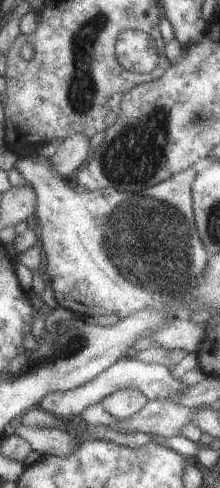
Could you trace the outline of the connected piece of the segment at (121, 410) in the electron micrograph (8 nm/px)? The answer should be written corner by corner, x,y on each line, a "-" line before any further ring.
118,389
106,397
102,397
98,401
102,405
102,409
116,417
118,421
124,421
128,417
132,417
136,411
140,411
146,403
148,403
148,397
142,395
142,391
138,389

